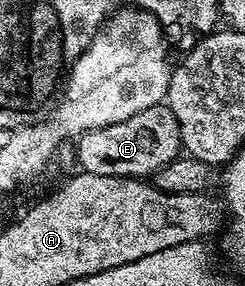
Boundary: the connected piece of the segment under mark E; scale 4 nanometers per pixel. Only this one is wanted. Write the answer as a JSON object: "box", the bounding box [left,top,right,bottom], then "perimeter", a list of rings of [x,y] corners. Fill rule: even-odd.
{"box":[75,104,182,179],"perimeter":[[[167,104],[146,108],[146,112],[138,112],[138,116],[130,116],[130,120],[118,124],[94,128],[81,134],[75,146],[79,169],[83,173],[139,179],[154,176],[163,166],[173,162],[182,150],[178,120]]]}

